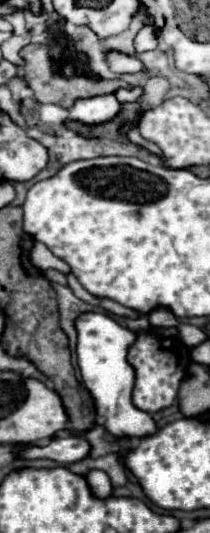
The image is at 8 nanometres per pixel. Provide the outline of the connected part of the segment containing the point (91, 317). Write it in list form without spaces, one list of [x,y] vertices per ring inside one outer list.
[[[85,312],[75,320],[77,326],[77,364],[81,378],[89,394],[93,394],[97,416],[103,416],[105,430],[115,438],[143,438],[157,432],[157,424],[151,414],[139,410],[133,404],[131,392],[135,386],[135,372],[127,364],[127,350],[137,340],[137,334],[123,328],[113,318],[101,312]]]

